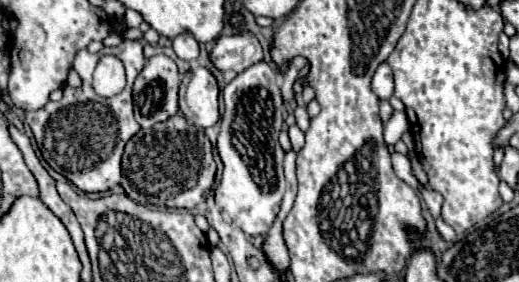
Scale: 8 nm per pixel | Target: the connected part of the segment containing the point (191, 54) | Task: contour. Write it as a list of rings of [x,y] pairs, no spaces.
[[[185,33],[173,39],[173,51],[183,61],[195,61],[199,57],[199,43],[189,33]]]

